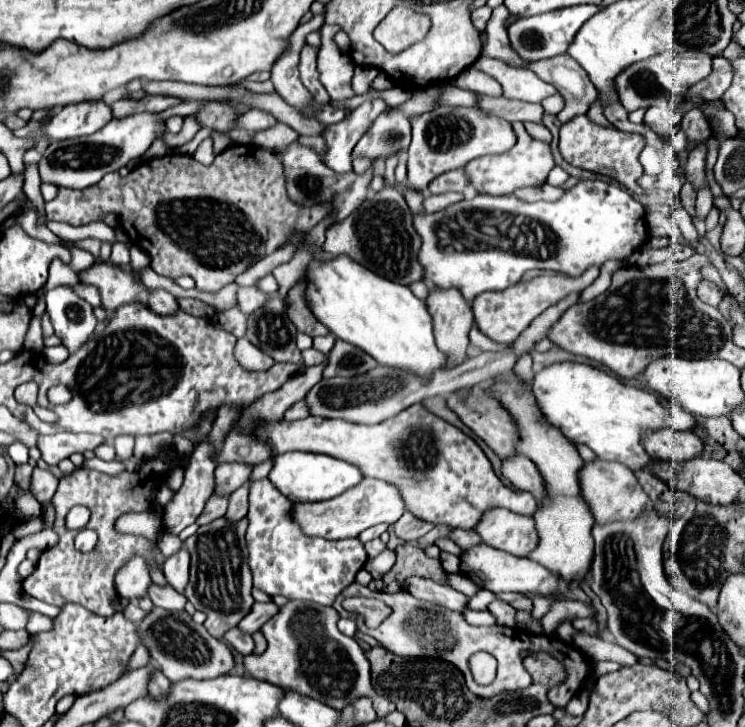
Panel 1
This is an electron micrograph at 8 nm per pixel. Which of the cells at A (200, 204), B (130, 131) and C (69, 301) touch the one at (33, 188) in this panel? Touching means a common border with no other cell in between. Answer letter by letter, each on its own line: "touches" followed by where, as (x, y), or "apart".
A: touches (45, 211)
B: touches (39, 174)
C: apart

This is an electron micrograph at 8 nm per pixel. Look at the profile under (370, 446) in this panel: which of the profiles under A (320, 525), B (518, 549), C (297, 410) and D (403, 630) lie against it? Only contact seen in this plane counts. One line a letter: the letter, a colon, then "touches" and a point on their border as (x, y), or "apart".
A: touches (391, 485)
B: touches (501, 507)
C: touches (296, 419)
D: apart

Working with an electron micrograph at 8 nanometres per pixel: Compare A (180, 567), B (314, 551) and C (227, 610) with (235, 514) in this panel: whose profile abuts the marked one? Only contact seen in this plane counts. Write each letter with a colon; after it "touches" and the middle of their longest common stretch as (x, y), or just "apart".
A: apart
B: touches (248, 498)
C: touches (233, 522)

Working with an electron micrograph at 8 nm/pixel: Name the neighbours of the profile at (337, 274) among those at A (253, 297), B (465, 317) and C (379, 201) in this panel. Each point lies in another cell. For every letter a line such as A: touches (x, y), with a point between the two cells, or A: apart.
A: apart
B: touches (434, 335)
C: touches (368, 269)

